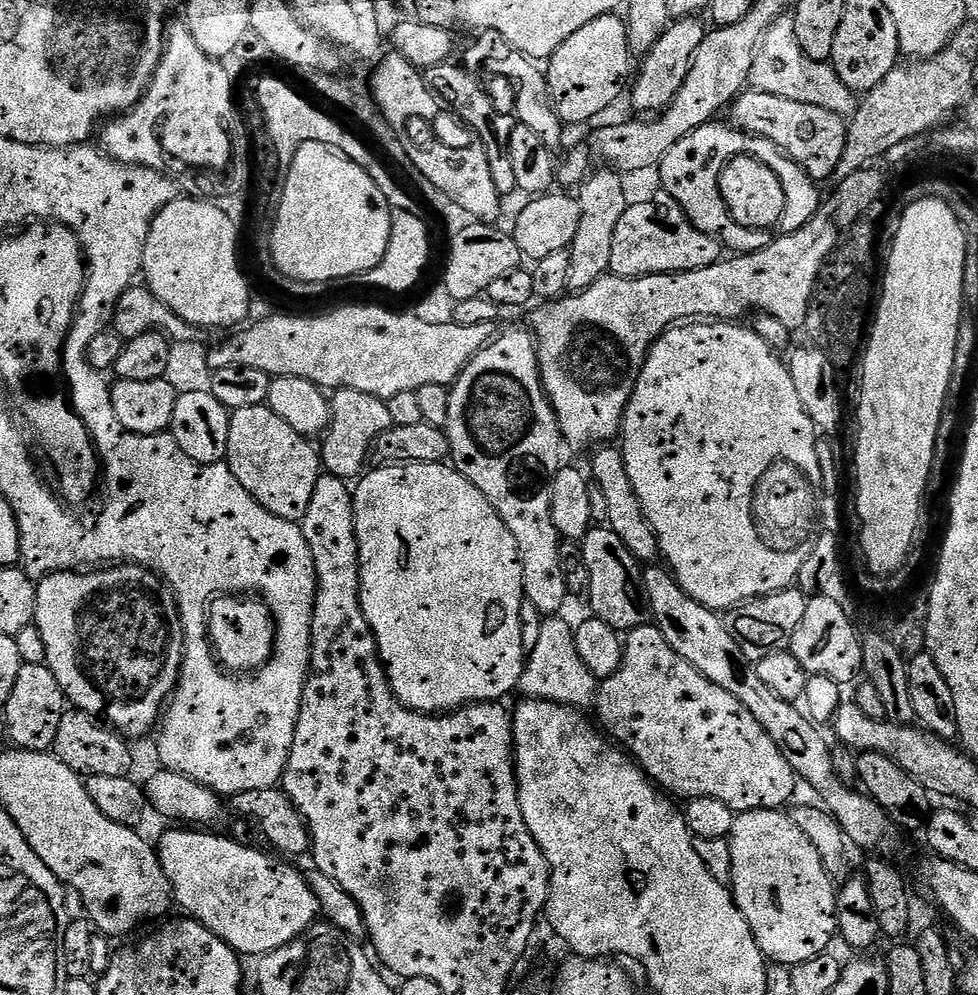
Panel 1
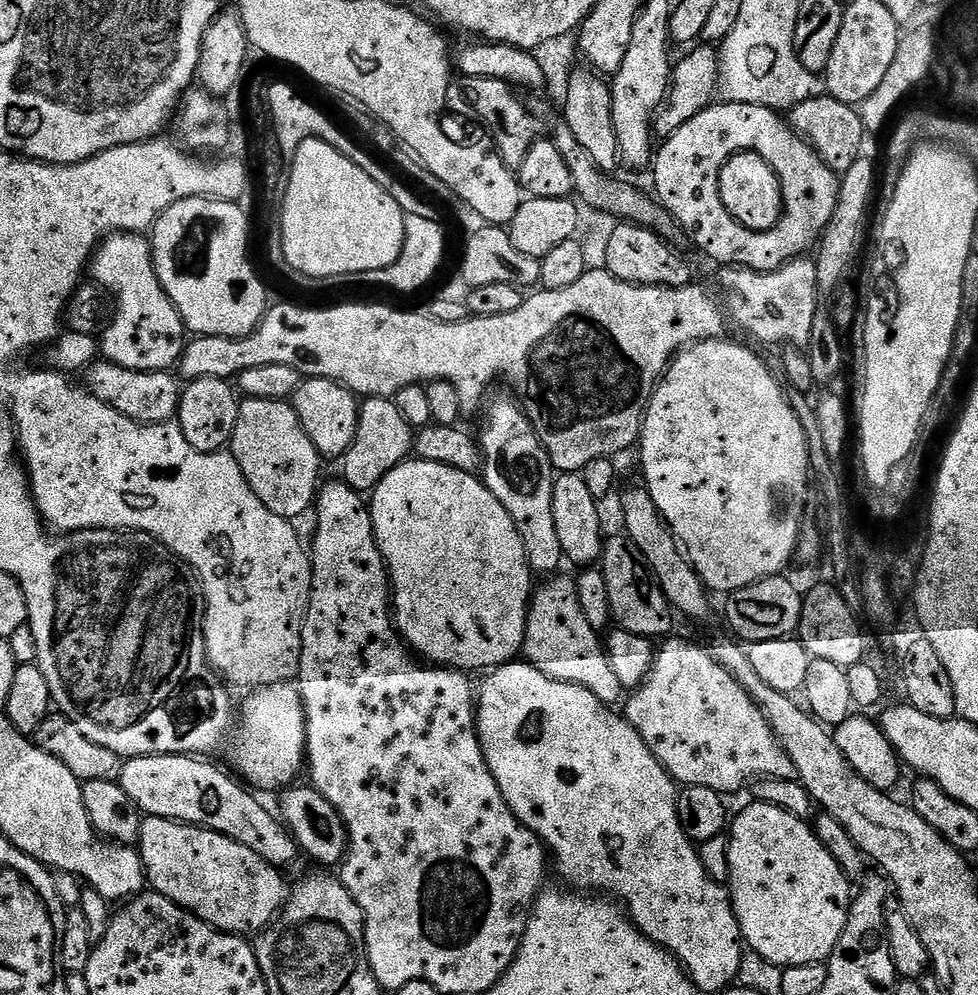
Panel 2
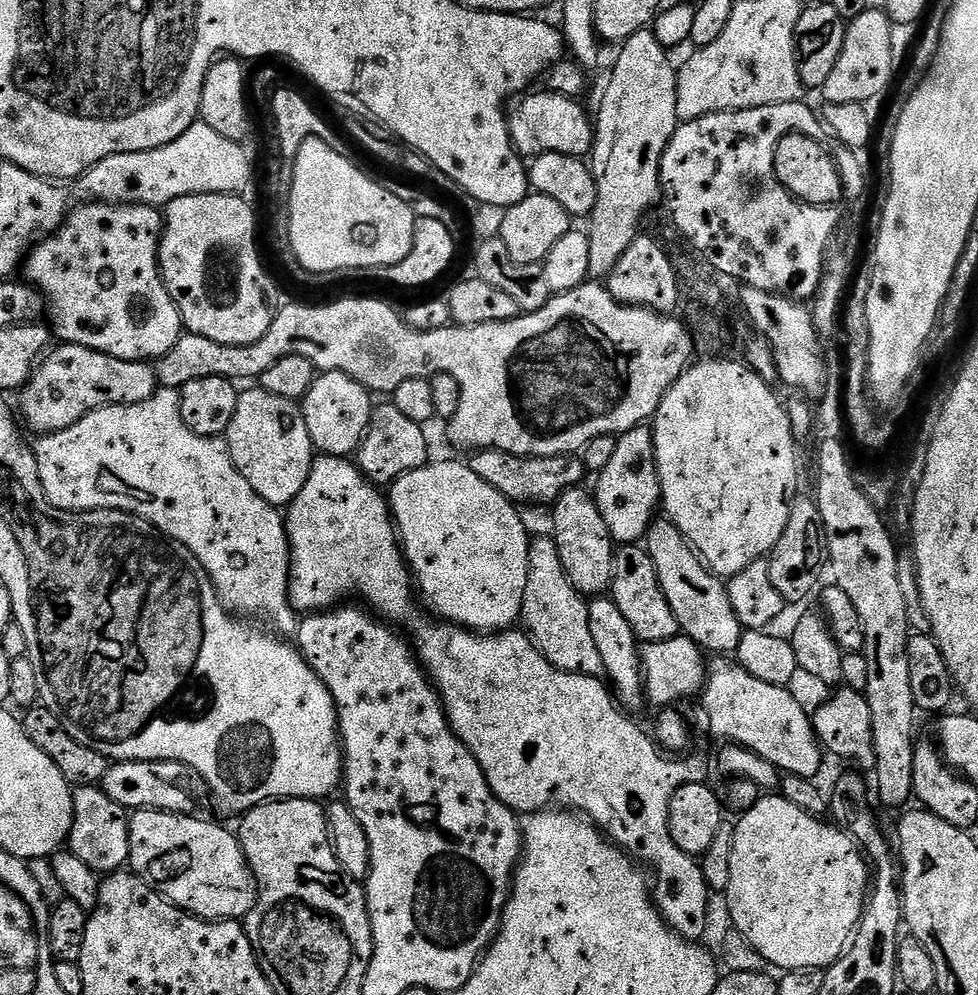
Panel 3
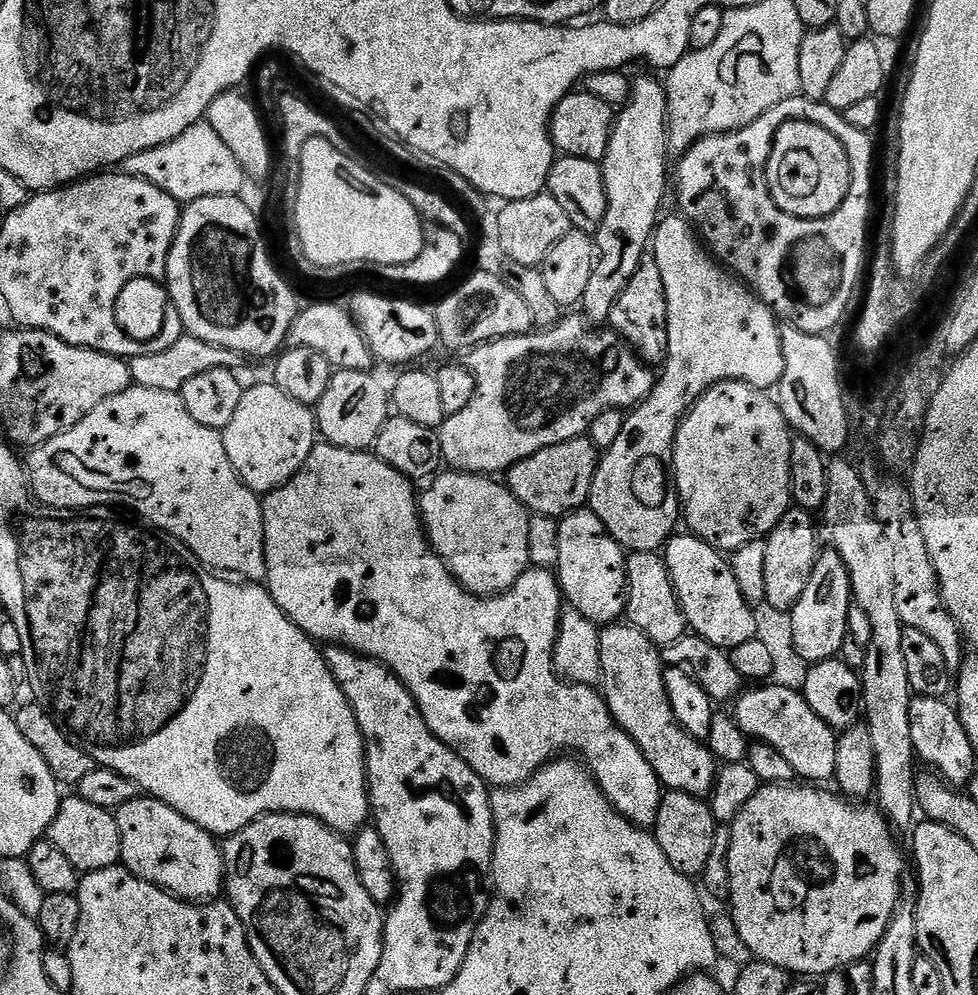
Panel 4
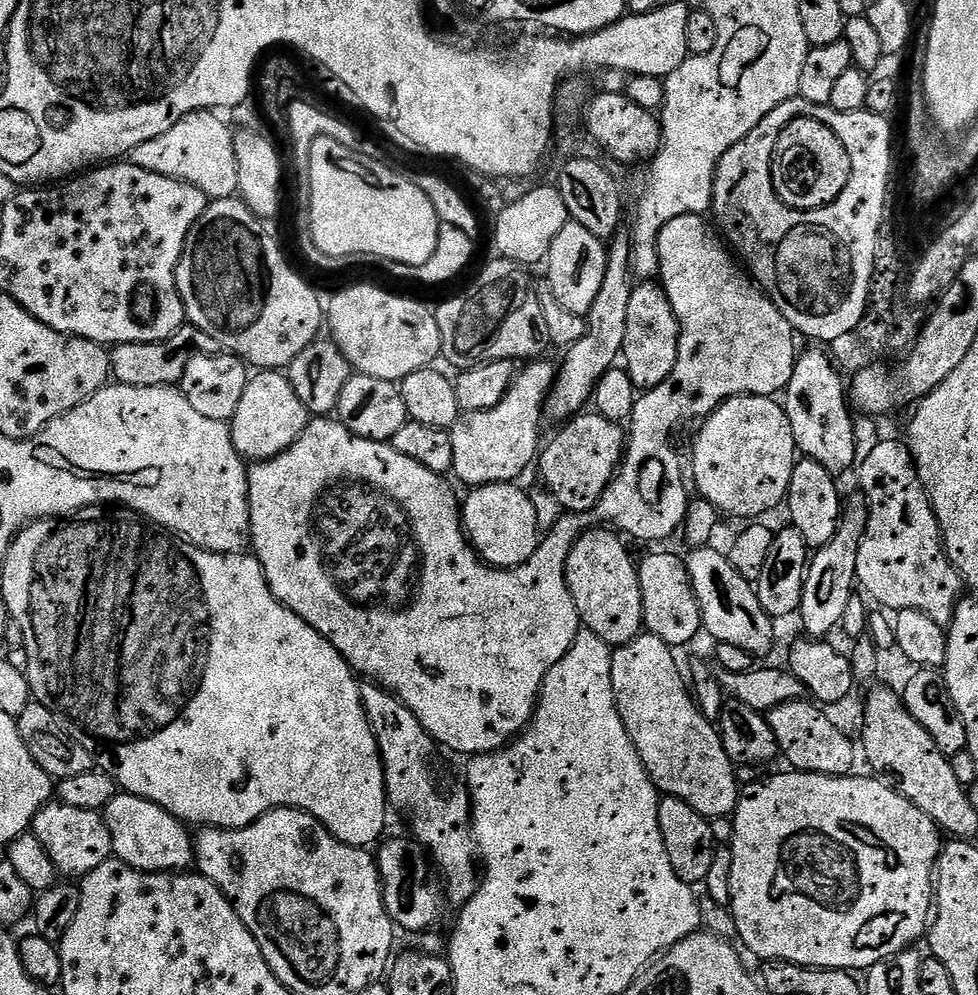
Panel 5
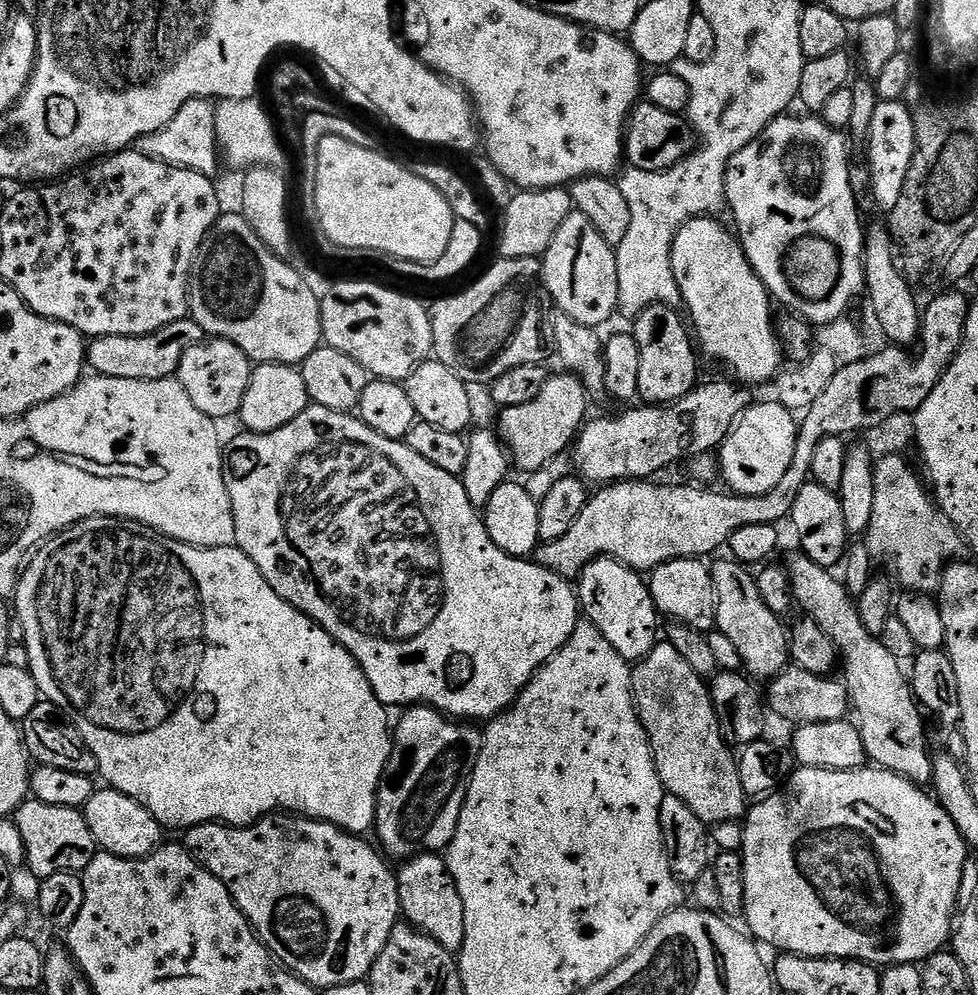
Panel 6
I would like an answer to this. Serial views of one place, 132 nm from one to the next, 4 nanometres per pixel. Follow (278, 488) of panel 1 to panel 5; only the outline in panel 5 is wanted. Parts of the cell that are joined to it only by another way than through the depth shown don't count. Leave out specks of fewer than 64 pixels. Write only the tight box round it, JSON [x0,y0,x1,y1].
[230,370,310,462]

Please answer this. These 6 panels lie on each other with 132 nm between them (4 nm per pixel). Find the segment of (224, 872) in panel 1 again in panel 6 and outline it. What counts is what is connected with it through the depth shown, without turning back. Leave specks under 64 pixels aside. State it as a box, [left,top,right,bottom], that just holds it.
[83,786,165,860]

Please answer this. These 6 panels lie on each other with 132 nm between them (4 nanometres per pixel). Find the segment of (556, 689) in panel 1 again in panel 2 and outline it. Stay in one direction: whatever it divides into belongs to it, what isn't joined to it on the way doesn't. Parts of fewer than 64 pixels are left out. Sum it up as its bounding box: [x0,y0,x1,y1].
[522,575,626,706]

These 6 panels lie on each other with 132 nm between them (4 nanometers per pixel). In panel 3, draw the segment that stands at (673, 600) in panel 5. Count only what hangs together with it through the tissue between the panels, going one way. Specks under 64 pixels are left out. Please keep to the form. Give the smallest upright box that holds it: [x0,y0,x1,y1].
[610,543,681,644]

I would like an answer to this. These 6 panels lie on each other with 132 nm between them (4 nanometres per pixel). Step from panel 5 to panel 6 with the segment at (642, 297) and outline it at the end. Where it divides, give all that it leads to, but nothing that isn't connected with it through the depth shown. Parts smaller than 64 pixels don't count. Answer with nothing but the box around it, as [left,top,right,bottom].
[630,304,698,406]

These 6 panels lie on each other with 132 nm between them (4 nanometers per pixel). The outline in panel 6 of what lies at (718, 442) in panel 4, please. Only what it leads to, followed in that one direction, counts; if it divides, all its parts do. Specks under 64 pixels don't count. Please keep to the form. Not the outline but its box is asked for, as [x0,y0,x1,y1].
[718,402,798,496]

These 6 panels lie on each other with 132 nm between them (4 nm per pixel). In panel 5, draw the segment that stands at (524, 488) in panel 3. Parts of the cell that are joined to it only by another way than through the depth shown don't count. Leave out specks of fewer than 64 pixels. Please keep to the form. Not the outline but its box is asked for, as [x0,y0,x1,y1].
[538,410,626,514]

